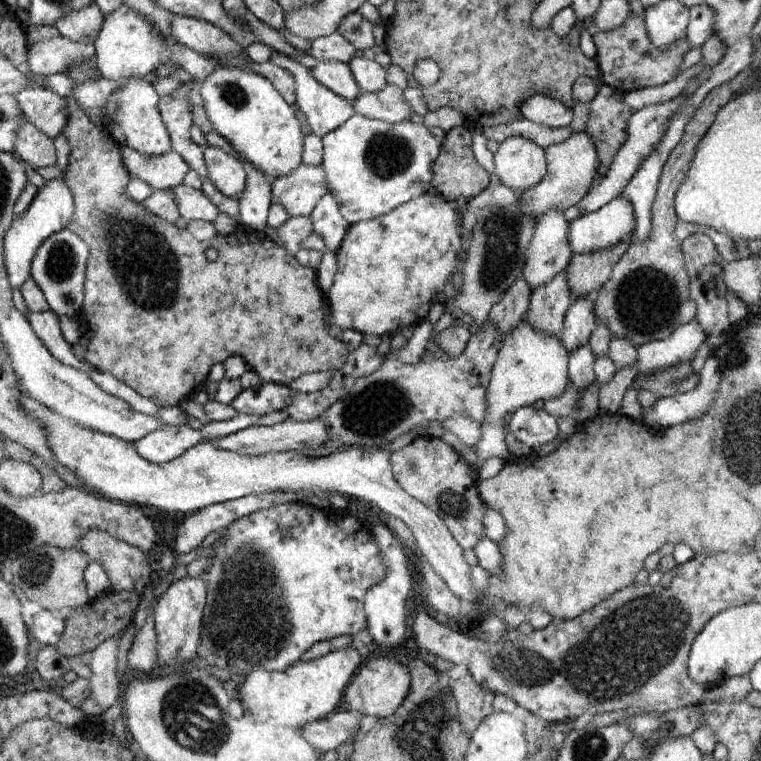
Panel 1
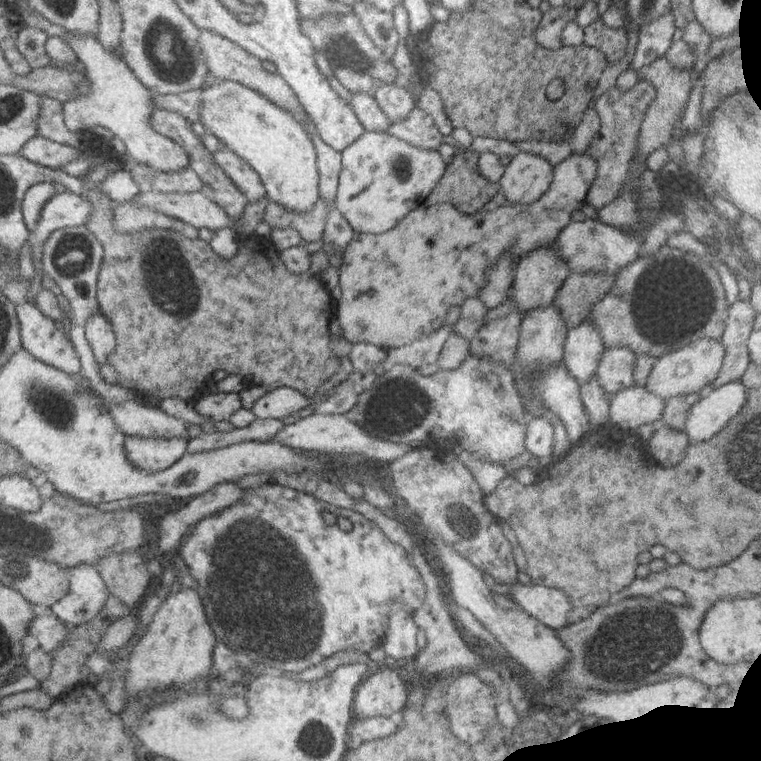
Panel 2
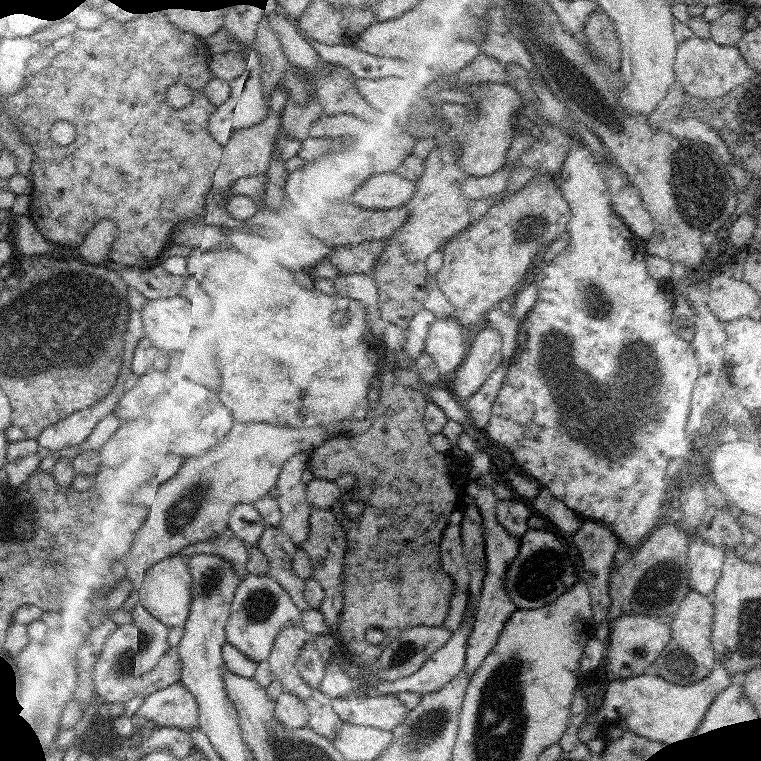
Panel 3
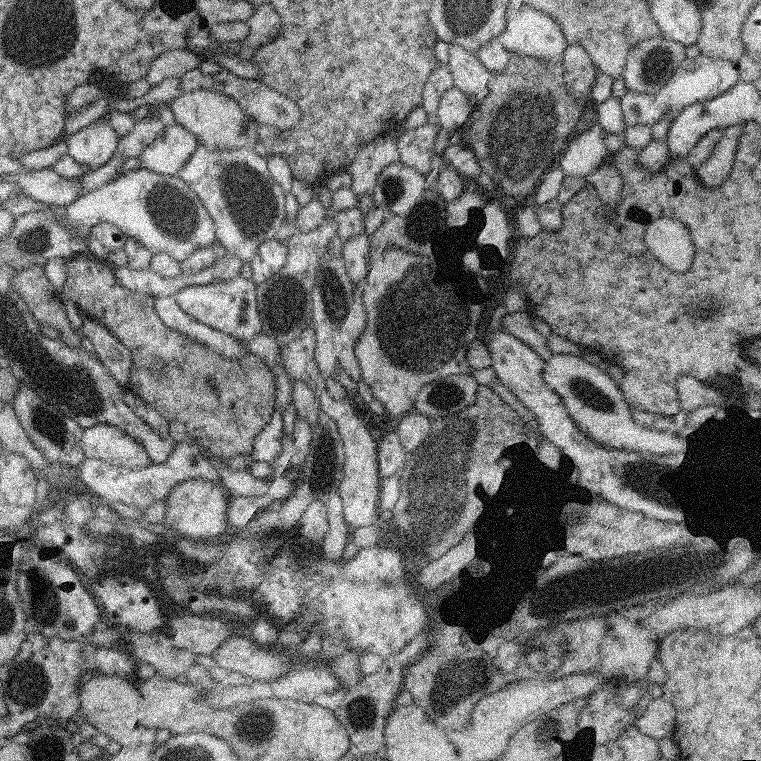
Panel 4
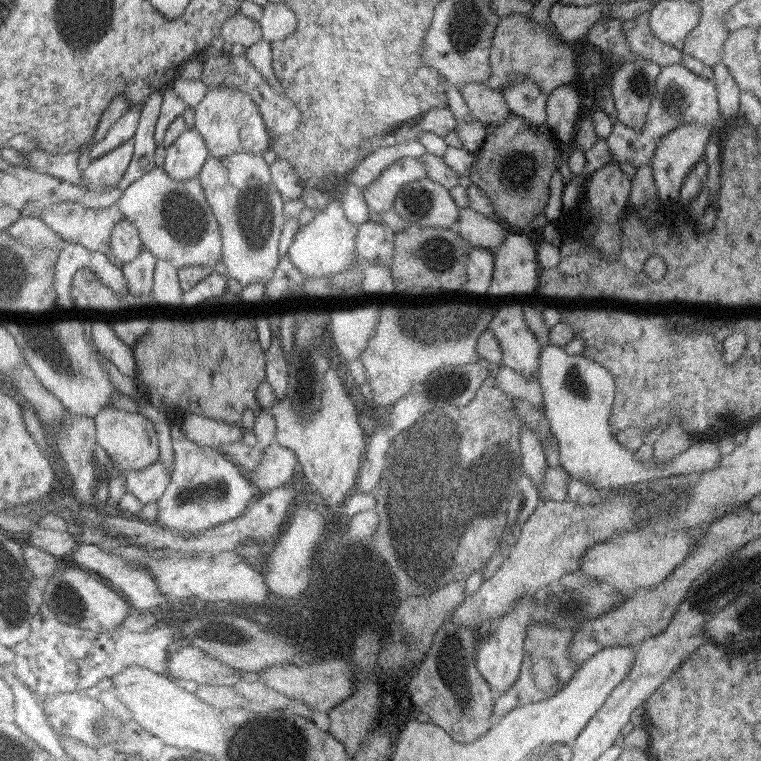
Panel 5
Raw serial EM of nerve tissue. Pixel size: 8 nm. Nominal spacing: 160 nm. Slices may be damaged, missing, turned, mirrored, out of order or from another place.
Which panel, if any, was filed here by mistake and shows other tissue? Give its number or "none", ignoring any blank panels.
none

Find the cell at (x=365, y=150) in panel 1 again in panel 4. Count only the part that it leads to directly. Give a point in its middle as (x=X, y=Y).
(x=356, y=258)

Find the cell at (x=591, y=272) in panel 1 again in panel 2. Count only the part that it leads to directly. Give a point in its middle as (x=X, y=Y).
(x=580, y=292)

